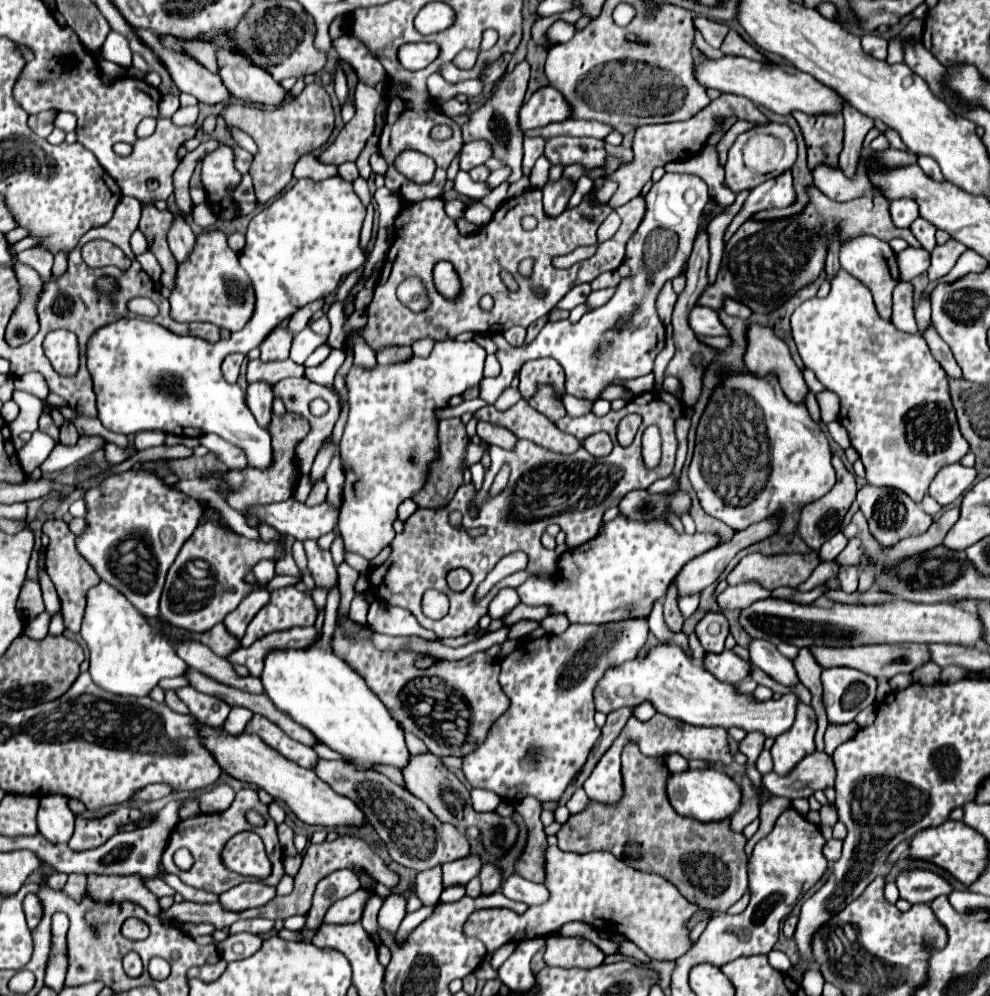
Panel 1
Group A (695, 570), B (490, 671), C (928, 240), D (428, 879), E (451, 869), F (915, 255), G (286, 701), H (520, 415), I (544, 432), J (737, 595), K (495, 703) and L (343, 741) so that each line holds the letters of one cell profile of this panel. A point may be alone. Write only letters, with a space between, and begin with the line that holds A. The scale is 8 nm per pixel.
A
B K
C
D
E
F
G L
H I
J

